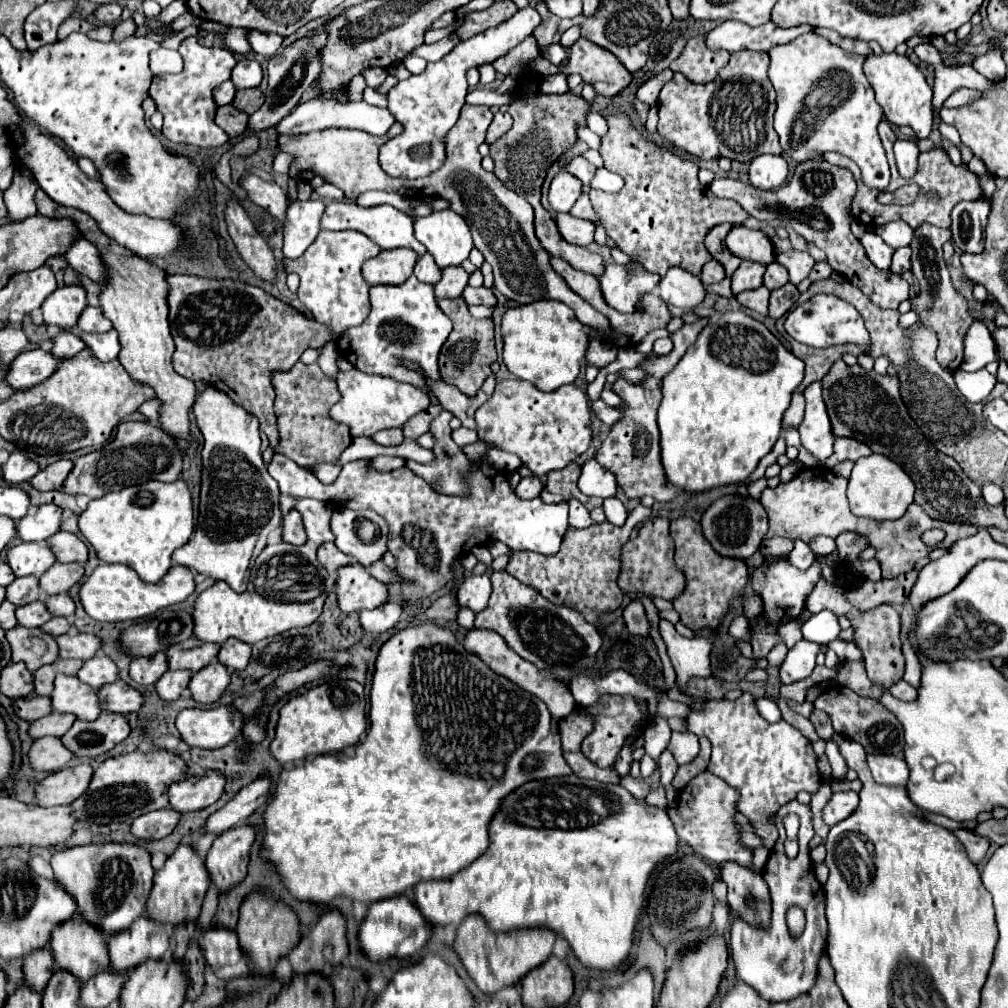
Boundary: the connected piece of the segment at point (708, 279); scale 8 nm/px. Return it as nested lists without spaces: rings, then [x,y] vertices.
[[[709,260],[705,266],[703,266],[703,272],[701,272],[701,282],[705,286],[713,284],[713,282],[721,282],[725,278],[725,268],[717,262],[717,260]]]

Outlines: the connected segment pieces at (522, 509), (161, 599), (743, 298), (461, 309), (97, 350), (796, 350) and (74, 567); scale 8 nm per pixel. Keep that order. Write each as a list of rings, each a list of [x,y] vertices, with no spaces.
[[[483,442],[463,446],[463,454],[471,462],[469,474],[463,478],[465,484],[467,484],[467,490],[469,490],[465,496],[437,494],[435,490],[431,490],[431,486],[425,484],[425,480],[421,476],[417,476],[407,466],[391,470],[391,472],[375,472],[373,468],[369,468],[369,460],[349,462],[349,464],[345,464],[341,468],[341,474],[337,476],[337,480],[333,484],[321,484],[303,466],[295,464],[293,460],[289,460],[283,454],[275,454],[271,464],[269,464],[269,474],[277,480],[281,492],[291,494],[293,498],[295,496],[315,498],[315,500],[331,502],[335,506],[349,504],[347,506],[349,510],[367,510],[367,508],[371,508],[373,512],[383,516],[387,520],[389,528],[391,528],[389,552],[397,558],[397,572],[413,582],[413,584],[393,584],[393,586],[389,586],[389,594],[407,598],[409,602],[415,602],[415,600],[427,598],[435,590],[443,588],[449,580],[453,580],[451,564],[459,556],[459,552],[467,554],[473,546],[485,544],[491,538],[491,540],[499,540],[499,542],[505,542],[505,544],[511,542],[511,544],[507,544],[511,550],[533,550],[533,552],[539,552],[539,554],[557,554],[559,546],[561,546],[561,540],[563,540],[563,534],[569,528],[567,502],[545,504],[541,498],[533,498],[533,500],[517,498],[515,492],[509,486],[509,476],[503,470],[499,470],[499,468],[495,468],[495,466],[491,466],[487,462],[487,446]]]
[[[99,564],[95,572],[79,588],[79,600],[89,616],[107,618],[99,622],[123,622],[151,616],[161,608],[183,602],[187,596],[193,594],[193,590],[195,590],[193,574],[183,566],[171,566],[169,572],[157,584],[147,584],[141,582],[135,570],[127,568],[125,564]]]
[[[765,286],[761,288],[755,288],[755,290],[747,290],[747,292],[741,292],[737,296],[739,304],[743,304],[745,308],[761,314],[761,316],[767,316],[767,304],[769,304],[769,290]]]
[[[447,298],[447,300],[439,300],[437,306],[449,316],[449,320],[453,322],[453,330],[447,338],[447,342],[441,348],[439,354],[439,372],[441,372],[441,380],[447,384],[457,386],[465,396],[475,396],[477,390],[481,388],[483,380],[491,374],[489,366],[491,362],[497,360],[497,352],[495,352],[495,340],[493,340],[493,320],[477,320],[469,314],[467,306],[463,304],[463,298]]]
[[[77,326],[73,328],[67,328],[69,332],[77,334],[87,350],[91,352],[91,356],[99,362],[111,362],[117,358],[121,346],[119,346],[119,338],[117,338],[117,332],[115,330],[109,330],[109,332],[103,332],[103,334],[89,334],[89,332],[81,332]]]
[[[786,316],[781,317],[777,320],[777,330],[785,336],[785,340],[789,340],[791,344],[791,350],[795,356],[799,356],[803,362],[805,362],[805,378],[803,378],[802,383],[797,388],[798,392],[803,393],[806,386],[810,383],[821,380],[827,370],[831,368],[831,364],[835,360],[841,358],[843,352],[853,352],[853,354],[859,354],[859,346],[853,346],[853,344],[845,344],[845,346],[829,346],[829,348],[811,348],[811,346],[803,346],[799,344],[797,340],[791,340],[785,332],[784,321]]]
[[[55,562],[41,578],[39,578],[39,588],[49,596],[53,594],[63,594],[67,592],[73,584],[77,584],[83,576],[83,566],[81,564],[59,564]]]

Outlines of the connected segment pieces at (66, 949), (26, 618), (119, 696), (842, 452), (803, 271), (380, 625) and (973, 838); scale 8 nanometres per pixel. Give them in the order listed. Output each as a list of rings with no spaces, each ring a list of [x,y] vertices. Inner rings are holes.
[[[69,920],[53,928],[51,940],[49,940],[55,966],[59,970],[71,972],[81,984],[85,984],[89,978],[93,978],[99,972],[109,970],[109,960],[107,960],[107,942],[105,936],[97,928],[89,928],[87,924],[79,924],[79,920]]]
[[[37,600],[37,602],[31,602],[29,606],[17,608],[15,618],[17,618],[19,626],[25,626],[25,628],[35,628],[37,626],[39,628],[51,618],[51,614],[47,612],[47,608],[43,608],[43,602]]]
[[[123,680],[105,684],[103,688],[97,690],[97,696],[99,696],[101,710],[125,714],[125,716],[131,712],[137,712],[143,704],[143,696],[135,688],[127,686]]]
[[[837,438],[833,450],[835,450],[835,454],[829,460],[829,468],[833,468],[835,464],[839,464],[843,460],[853,460],[855,462],[855,460],[871,454],[871,450],[867,448],[867,444],[857,442],[857,440],[851,440],[851,438]]]
[[[797,250],[777,254],[777,262],[783,264],[789,270],[791,284],[795,284],[795,286],[809,276],[809,272],[811,272],[811,268],[815,264],[815,260],[807,252],[797,252]]]
[[[387,602],[383,608],[375,608],[375,610],[363,610],[359,614],[359,622],[361,628],[369,634],[381,634],[387,632],[389,628],[393,628],[401,616],[403,608],[401,604],[395,602]]]
[[[955,830],[955,836],[961,840],[961,844],[965,846],[965,850],[967,850],[967,856],[969,856],[969,860],[973,862],[973,864],[979,864],[983,858],[985,858],[985,854],[987,854],[987,850],[989,850],[989,840],[987,838],[983,838],[983,836],[979,836],[979,834],[975,834],[975,832],[971,832],[971,830]]]

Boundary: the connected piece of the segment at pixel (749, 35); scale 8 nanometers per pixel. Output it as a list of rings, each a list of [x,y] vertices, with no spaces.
[[[723,22],[715,30],[707,34],[707,46],[709,48],[723,48],[727,52],[737,50],[759,50],[767,52],[773,46],[789,44],[797,36],[811,32],[811,26],[795,26],[795,28],[779,28],[771,22],[763,26],[749,26],[745,22]]]

